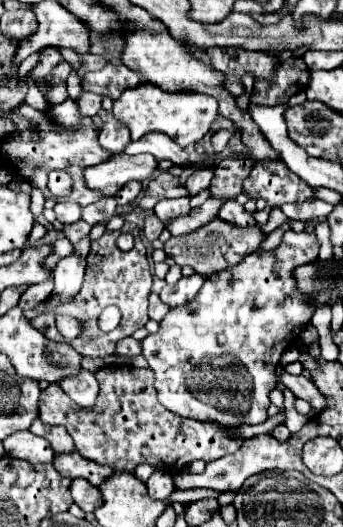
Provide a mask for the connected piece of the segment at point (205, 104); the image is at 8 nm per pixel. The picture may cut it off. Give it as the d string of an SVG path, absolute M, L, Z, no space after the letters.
M141 82L137 88L125 90L121 98L113 102L113 116L129 128L131 140L139 140L149 132L163 132L181 148L191 148L211 130L217 118L217 100L205 94L165 94L157 86Z

